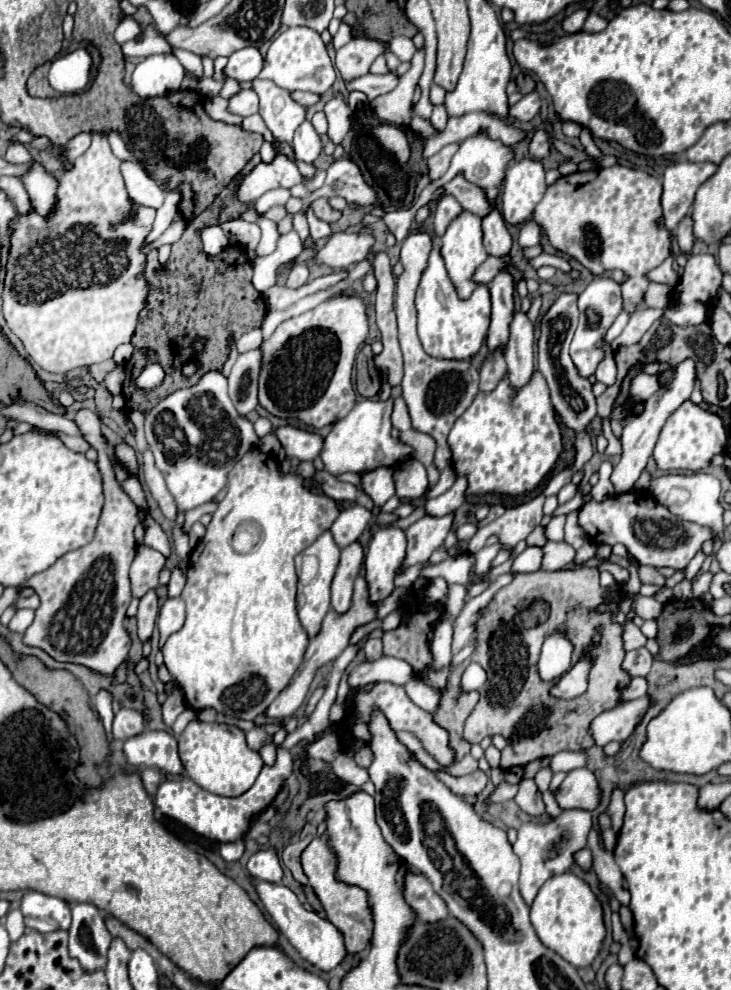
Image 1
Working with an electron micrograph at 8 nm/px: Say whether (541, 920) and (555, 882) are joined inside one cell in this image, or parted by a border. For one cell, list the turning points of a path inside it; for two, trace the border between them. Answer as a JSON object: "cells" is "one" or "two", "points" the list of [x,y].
{"cells":"one","points":[[540,907]]}

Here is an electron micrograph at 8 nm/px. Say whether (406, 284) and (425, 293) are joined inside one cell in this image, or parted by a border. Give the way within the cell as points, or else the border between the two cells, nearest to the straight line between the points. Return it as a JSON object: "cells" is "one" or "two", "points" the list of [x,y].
{"cells":"two","points":[[434,242],[432,251],[428,256],[426,269],[421,273],[421,280],[417,285],[414,300],[417,310],[417,329],[423,348]]}

